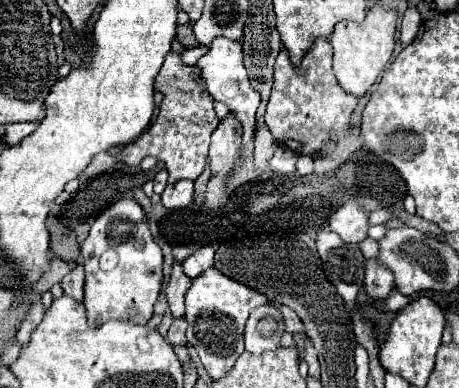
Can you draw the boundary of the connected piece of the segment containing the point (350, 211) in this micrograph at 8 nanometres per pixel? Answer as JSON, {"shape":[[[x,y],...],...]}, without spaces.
{"shape":[[[342,204],[330,218],[328,226],[332,232],[336,232],[344,242],[358,244],[368,234],[368,212],[362,212],[358,204]]]}

